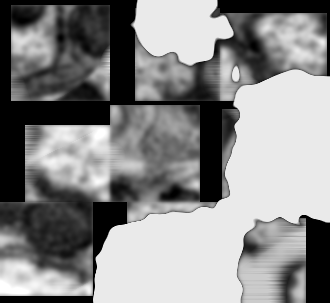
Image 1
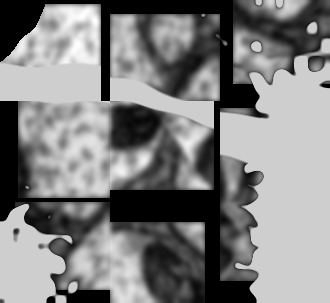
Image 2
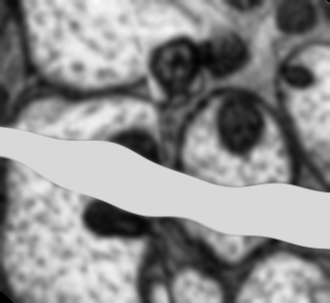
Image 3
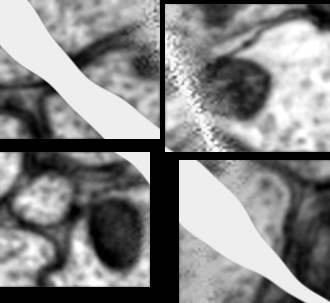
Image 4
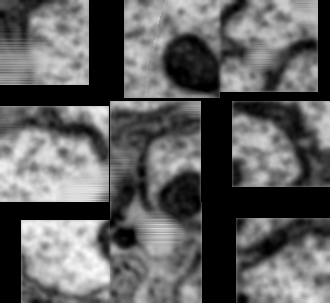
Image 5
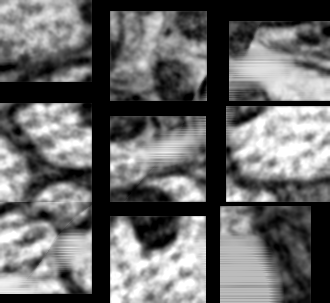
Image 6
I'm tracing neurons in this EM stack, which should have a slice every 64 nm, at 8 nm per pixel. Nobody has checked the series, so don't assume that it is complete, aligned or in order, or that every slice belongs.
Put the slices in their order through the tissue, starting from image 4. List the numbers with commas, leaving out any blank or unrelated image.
4, 1, 5, 2, 6, 3

